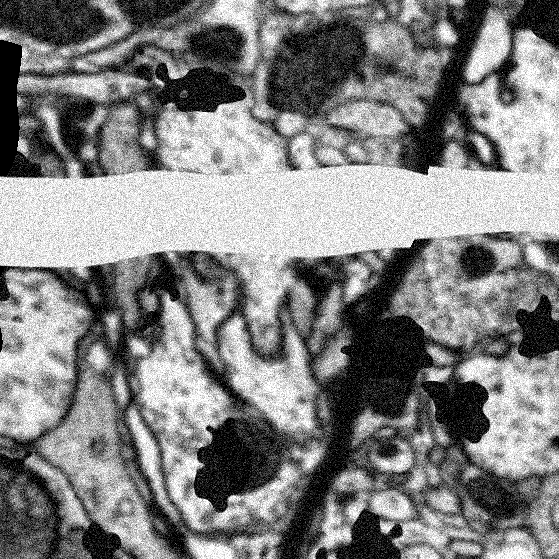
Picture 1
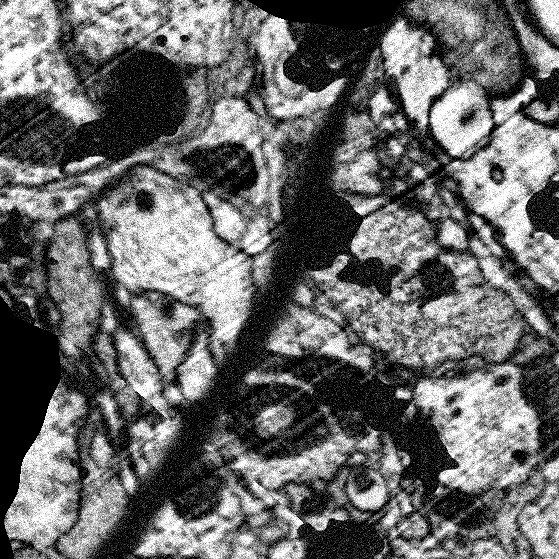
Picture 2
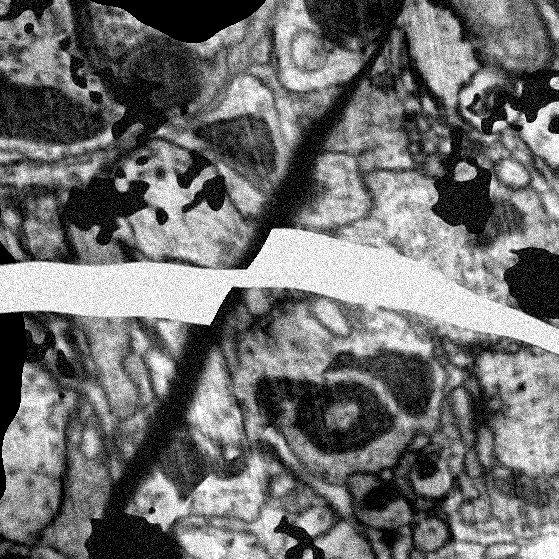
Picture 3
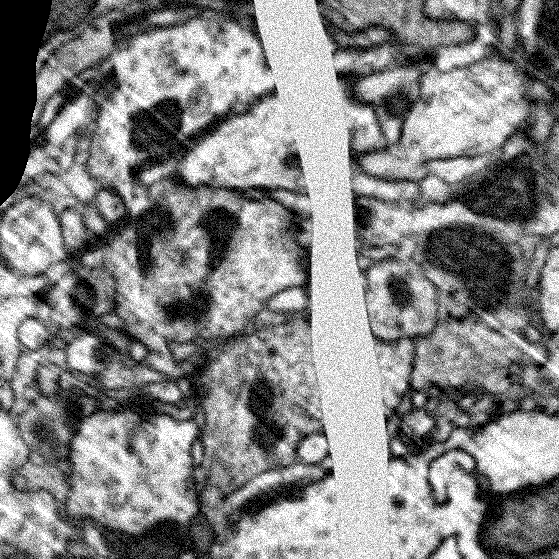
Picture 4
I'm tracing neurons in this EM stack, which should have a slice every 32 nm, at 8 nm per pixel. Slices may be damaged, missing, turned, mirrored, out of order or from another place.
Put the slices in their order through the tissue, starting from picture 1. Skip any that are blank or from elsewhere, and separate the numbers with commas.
1, 2, 3, 4

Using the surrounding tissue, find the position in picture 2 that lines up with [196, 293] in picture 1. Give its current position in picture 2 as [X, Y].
[155, 337]

